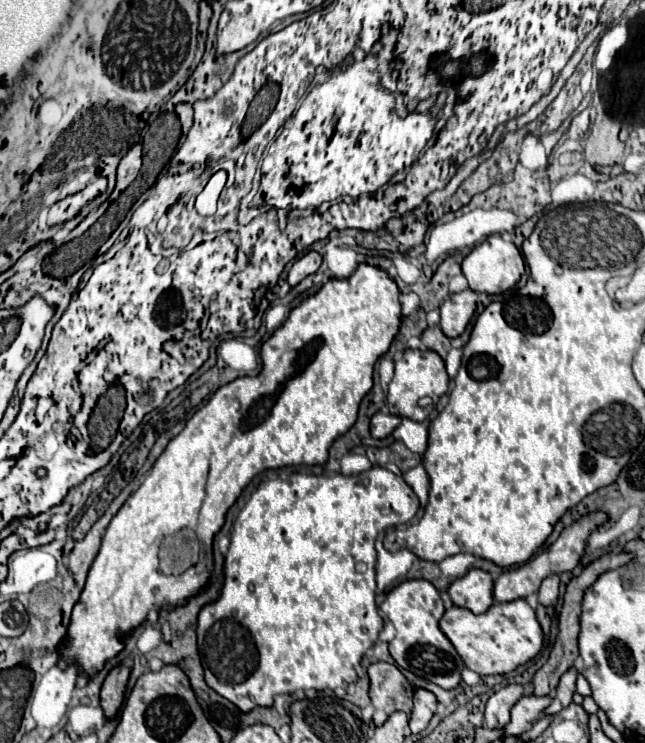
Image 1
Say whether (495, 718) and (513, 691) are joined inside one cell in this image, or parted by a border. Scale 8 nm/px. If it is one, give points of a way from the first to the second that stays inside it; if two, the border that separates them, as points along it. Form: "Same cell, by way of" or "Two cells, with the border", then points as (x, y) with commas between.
Same cell, by way of (488, 715)

